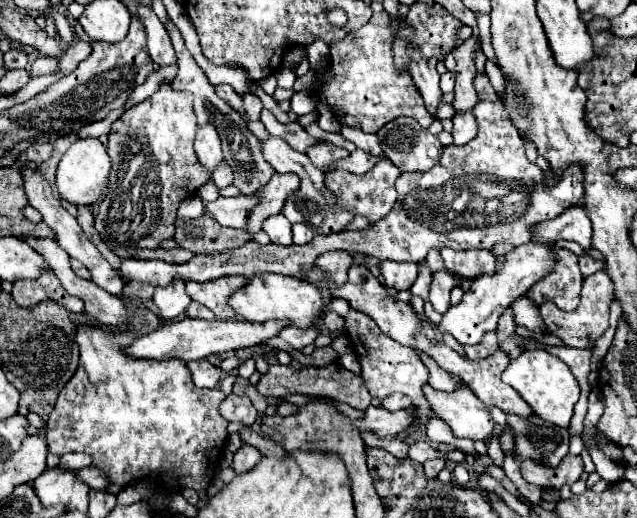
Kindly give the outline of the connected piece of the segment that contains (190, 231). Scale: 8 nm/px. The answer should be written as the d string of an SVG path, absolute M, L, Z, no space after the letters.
M208 212L196 220L176 220L174 240L178 248L184 248L192 254L224 254L236 250L252 240L248 230L224 228Z

